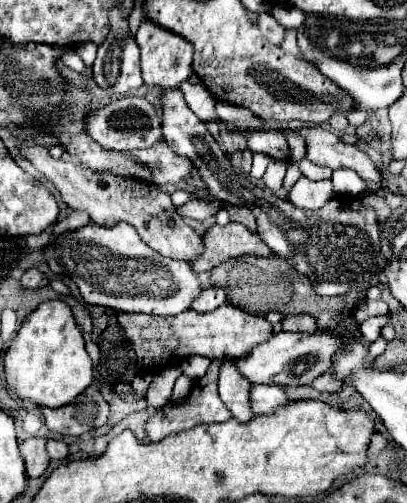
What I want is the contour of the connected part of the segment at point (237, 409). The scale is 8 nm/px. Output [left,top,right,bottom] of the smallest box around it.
[218,360,254,422]

